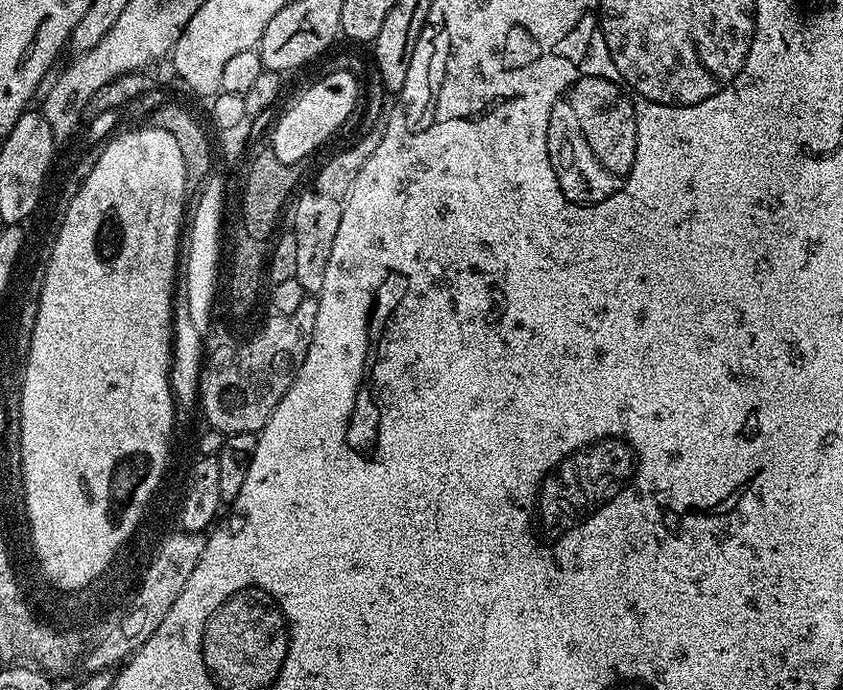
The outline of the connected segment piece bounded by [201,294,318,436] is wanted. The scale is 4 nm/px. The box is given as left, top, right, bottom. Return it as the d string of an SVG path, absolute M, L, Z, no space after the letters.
M305 295L300 311L288 320L275 320L263 335L248 347L237 351L217 352L204 376L204 408L208 410L218 431L233 436L254 432L259 434L274 414L278 402L290 390L314 338L314 326L318 318L318 299Z

